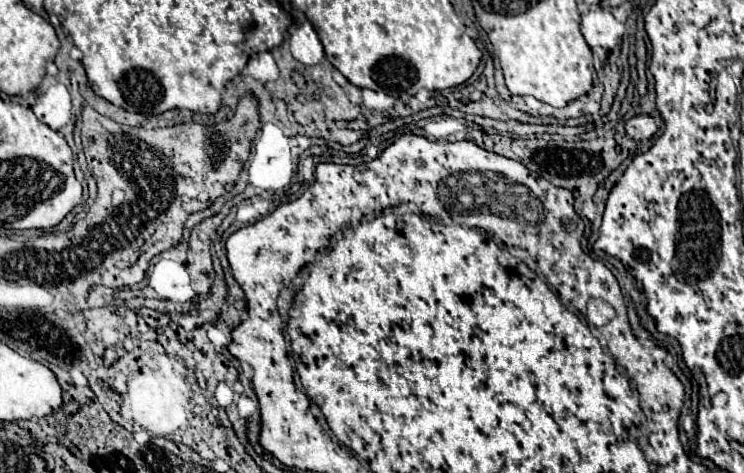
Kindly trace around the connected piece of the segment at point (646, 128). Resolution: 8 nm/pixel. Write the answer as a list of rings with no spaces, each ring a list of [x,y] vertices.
[[[639,114],[639,116],[633,116],[631,120],[627,120],[625,132],[627,132],[629,138],[643,142],[643,140],[649,140],[657,132],[657,124],[651,116]]]

